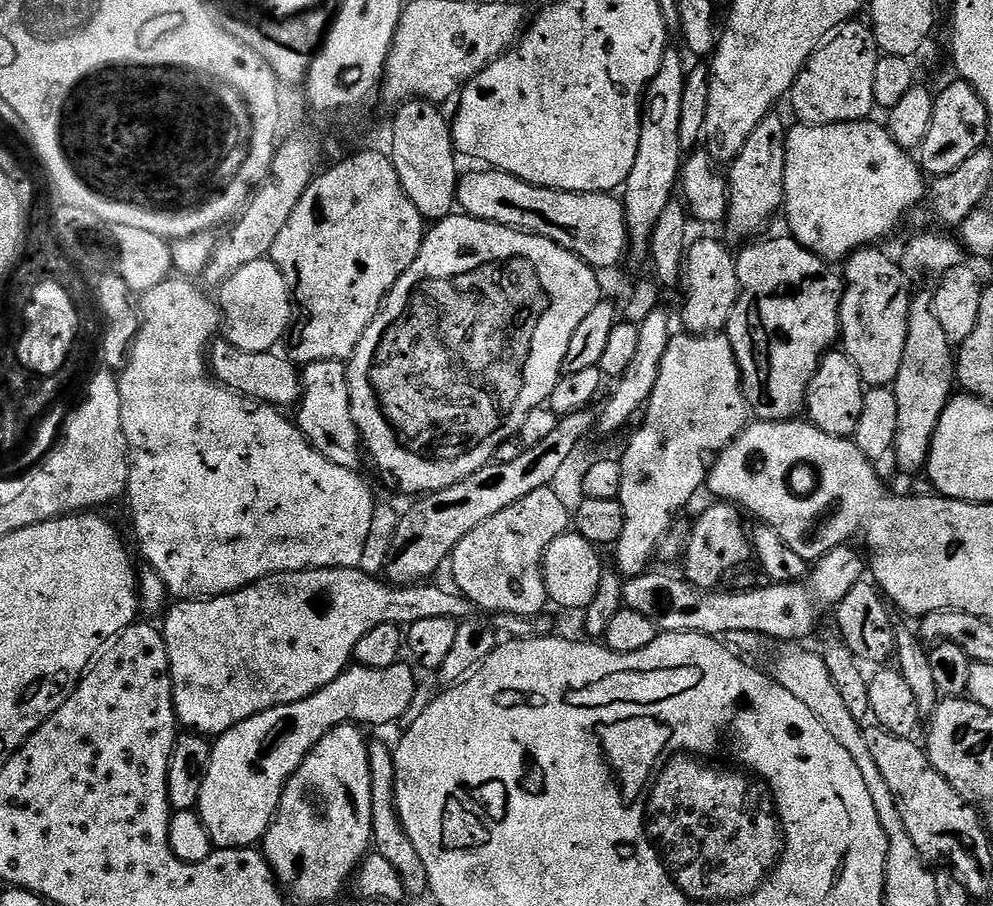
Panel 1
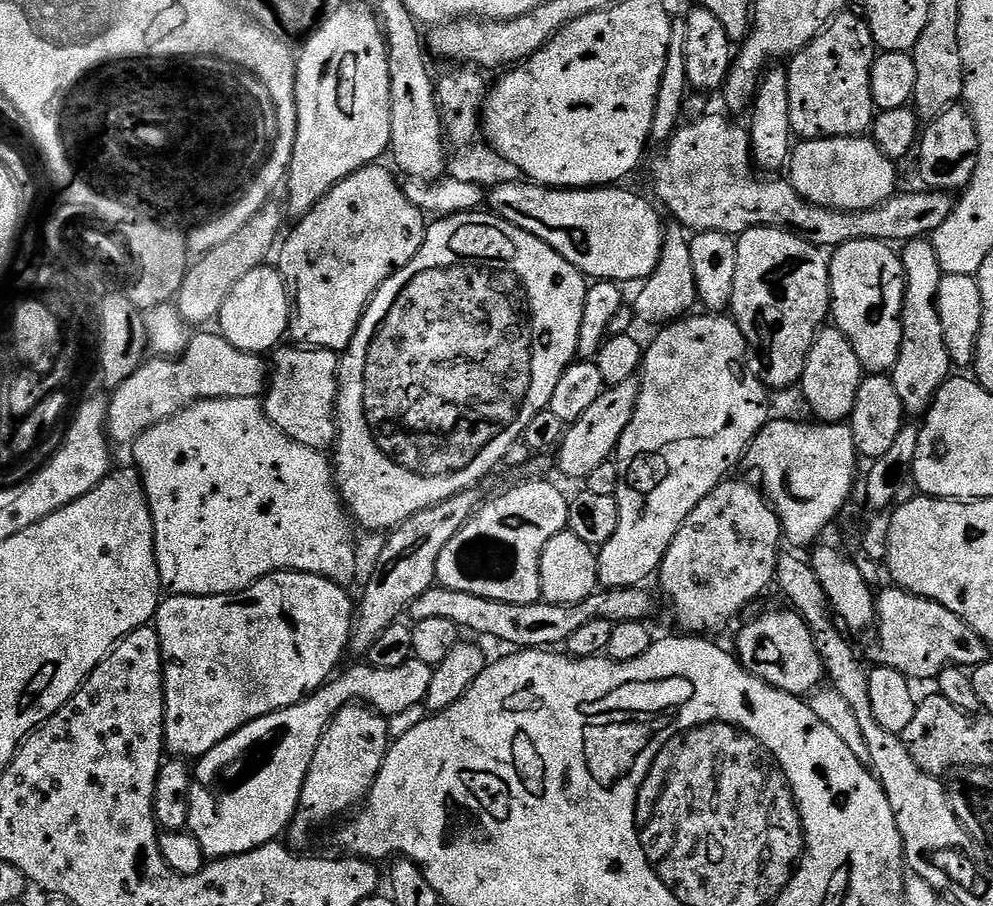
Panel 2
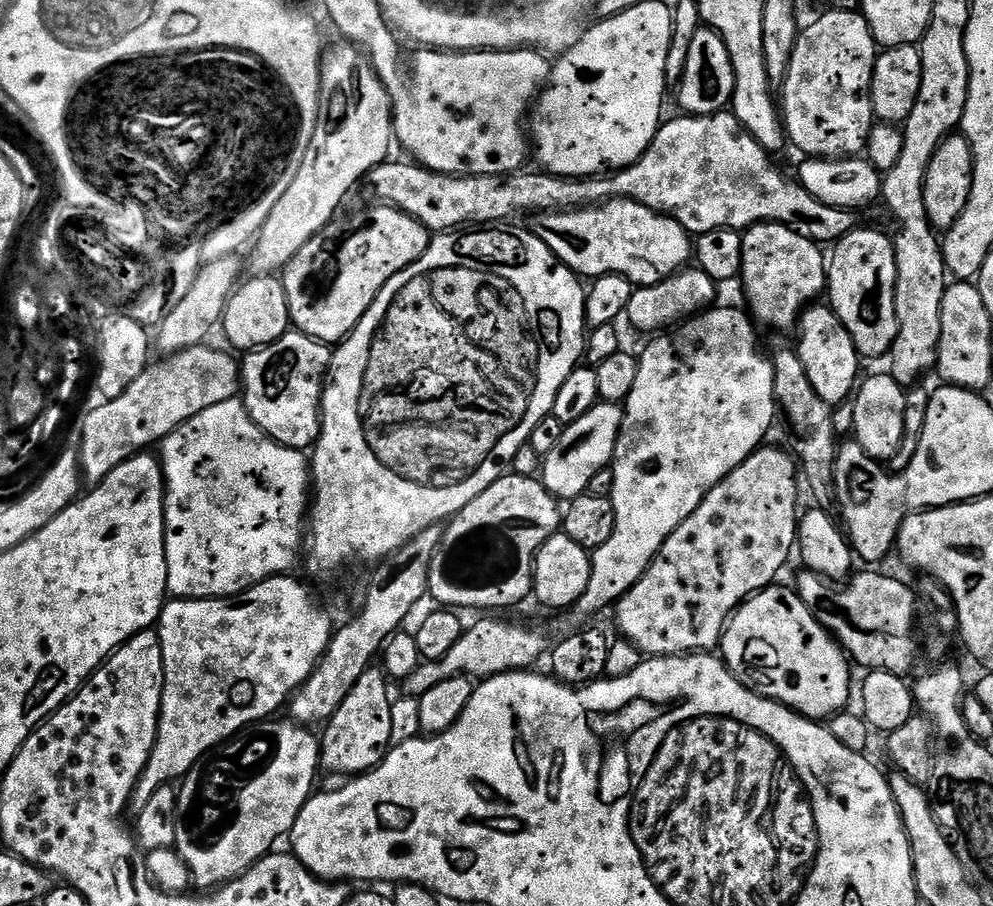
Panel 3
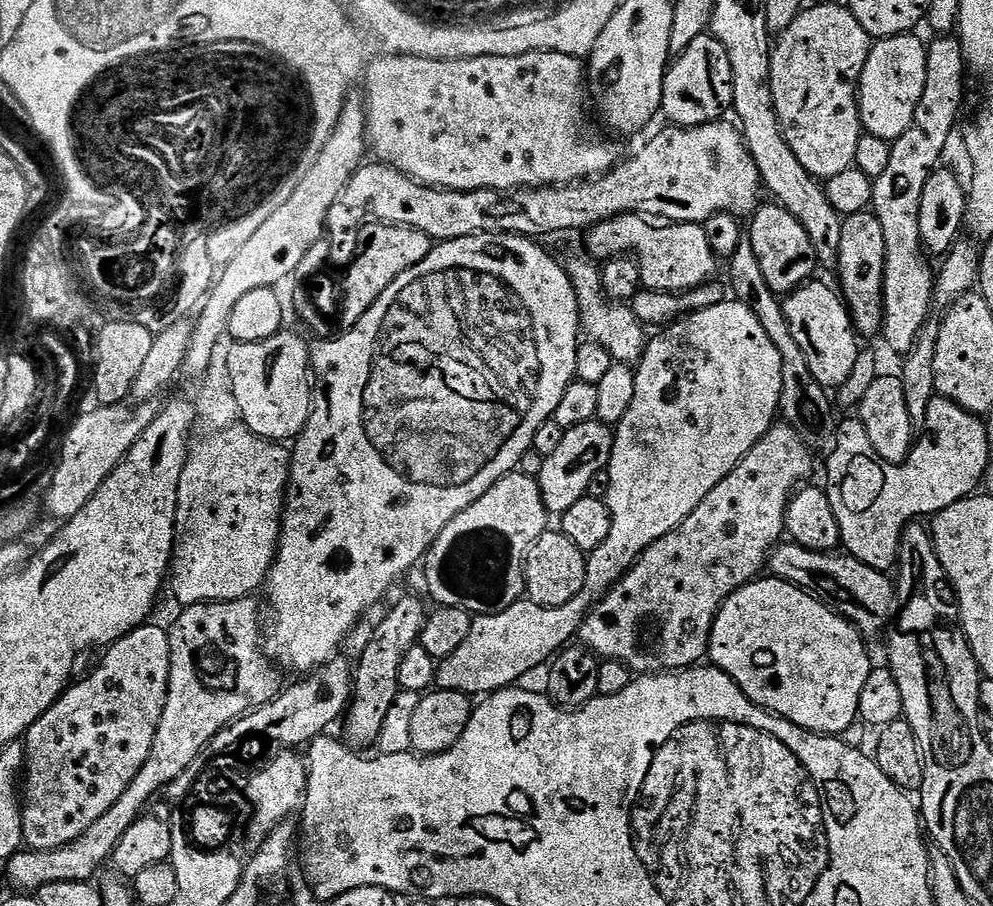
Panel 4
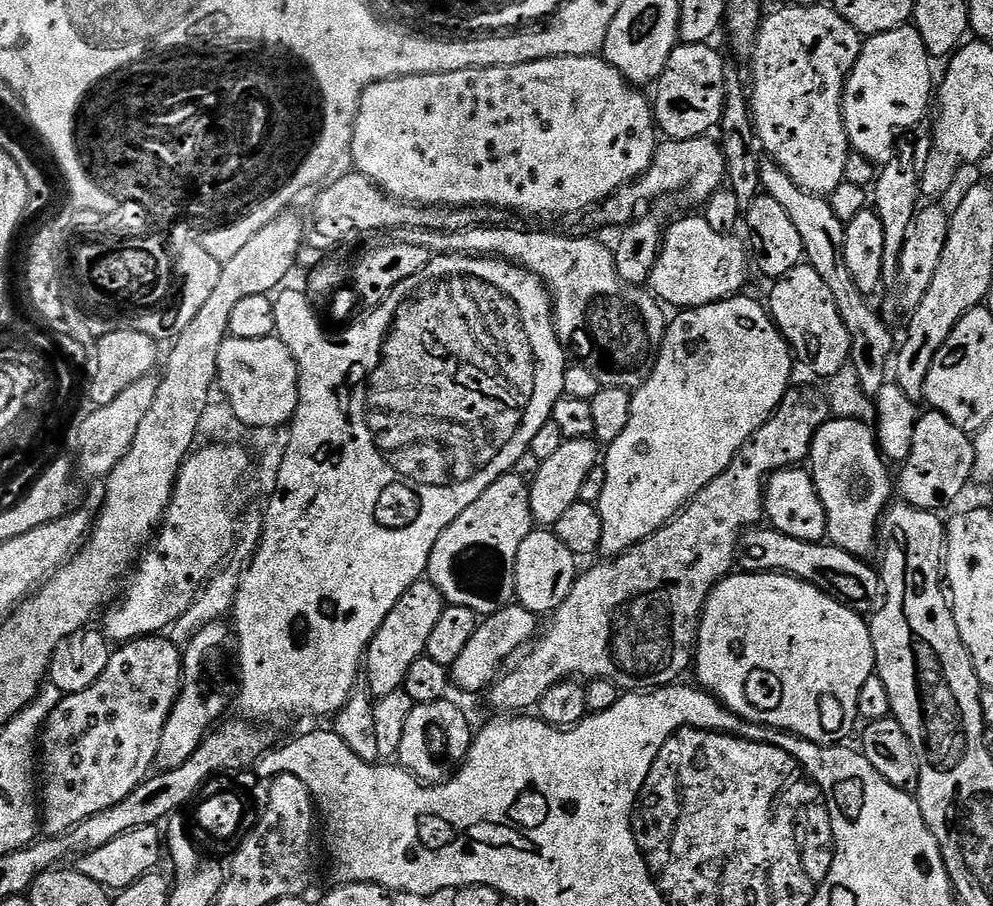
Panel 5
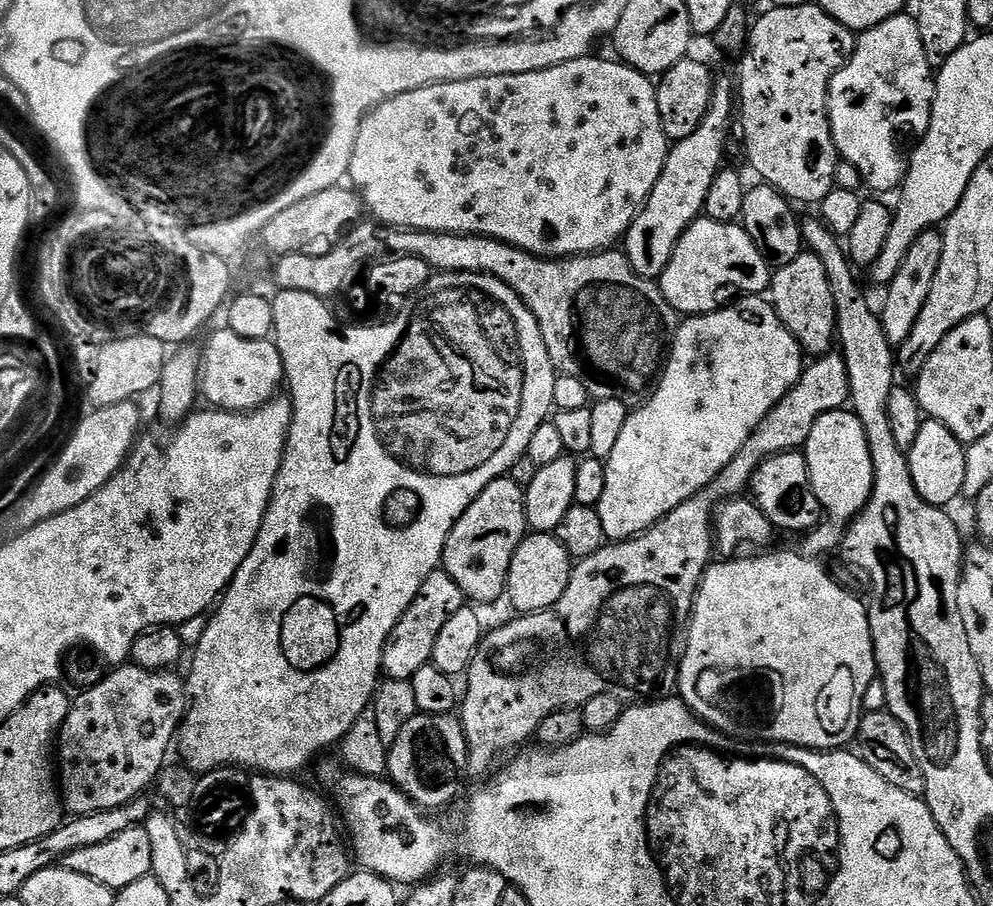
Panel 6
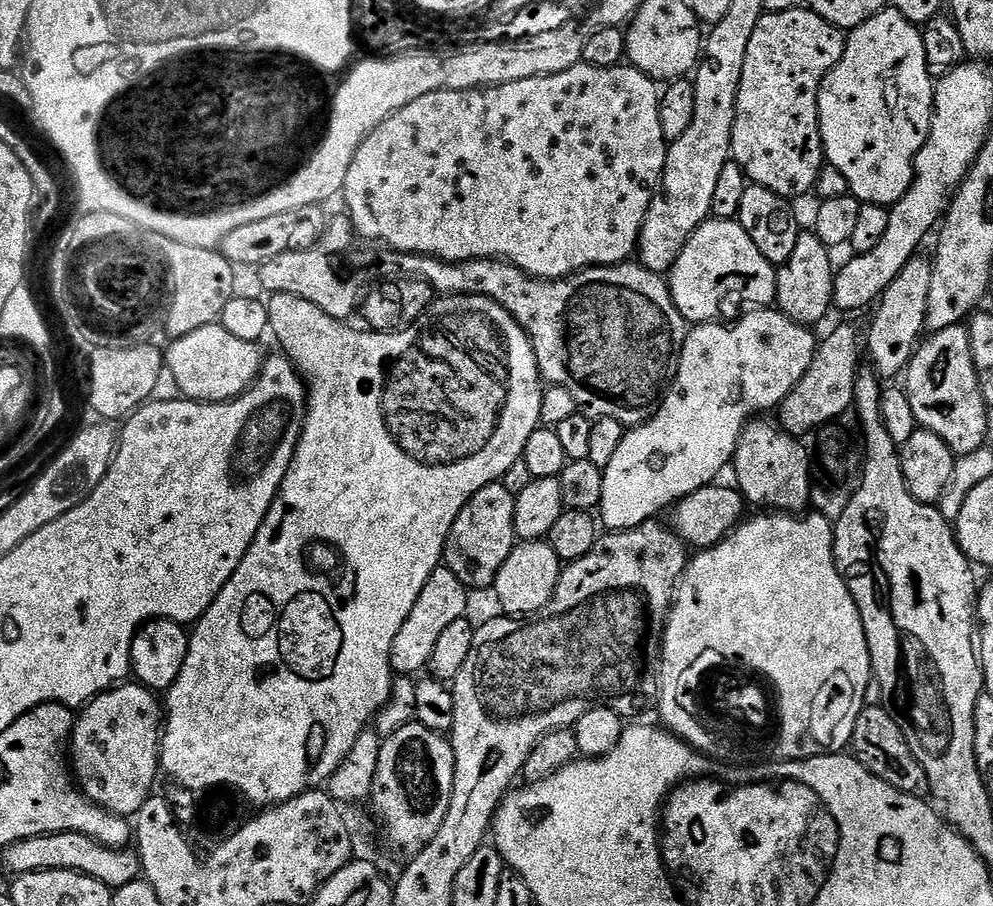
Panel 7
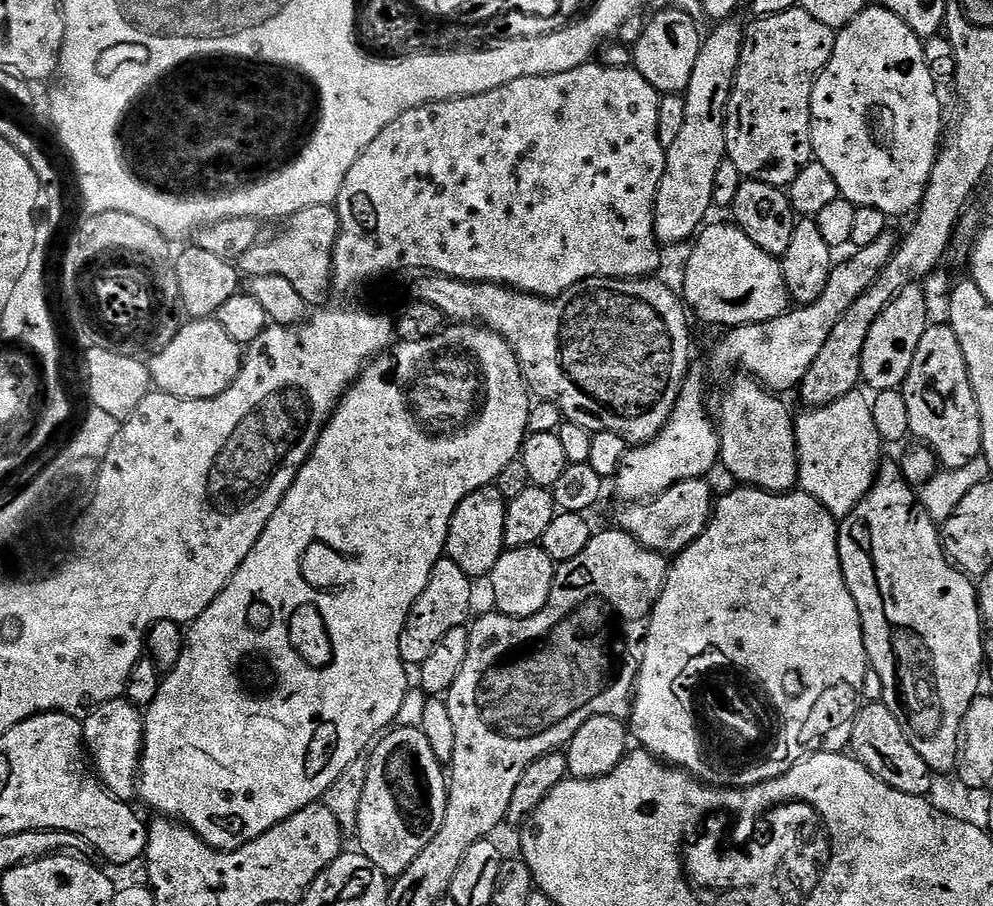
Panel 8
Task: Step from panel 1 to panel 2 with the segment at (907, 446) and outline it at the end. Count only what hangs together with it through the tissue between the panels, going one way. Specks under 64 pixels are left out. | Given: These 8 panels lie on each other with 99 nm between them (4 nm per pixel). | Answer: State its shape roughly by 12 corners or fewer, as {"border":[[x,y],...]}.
{"border":[[931,239],[903,245],[902,346],[891,370],[923,417],[954,365]]}

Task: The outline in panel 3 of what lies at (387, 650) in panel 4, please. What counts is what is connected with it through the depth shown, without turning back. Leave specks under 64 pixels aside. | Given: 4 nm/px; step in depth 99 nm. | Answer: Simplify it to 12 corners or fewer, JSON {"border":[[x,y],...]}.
{"border":[[368,668],[323,725],[320,768],[369,772],[393,747],[389,677]]}

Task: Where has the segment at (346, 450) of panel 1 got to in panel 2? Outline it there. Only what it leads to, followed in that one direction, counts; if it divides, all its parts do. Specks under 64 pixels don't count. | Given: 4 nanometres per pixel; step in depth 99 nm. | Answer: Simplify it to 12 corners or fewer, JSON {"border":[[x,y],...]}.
{"border":[[277,347],[264,413],[294,442],[336,443],[341,357]]}

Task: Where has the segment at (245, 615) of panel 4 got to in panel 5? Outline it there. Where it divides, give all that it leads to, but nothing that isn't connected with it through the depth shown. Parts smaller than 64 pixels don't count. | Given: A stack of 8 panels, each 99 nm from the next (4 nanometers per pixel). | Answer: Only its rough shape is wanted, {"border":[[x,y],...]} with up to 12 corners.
{"border":[[227,623],[207,624],[183,649],[180,697],[158,742],[169,772],[194,754],[228,700],[216,689],[212,651]]}

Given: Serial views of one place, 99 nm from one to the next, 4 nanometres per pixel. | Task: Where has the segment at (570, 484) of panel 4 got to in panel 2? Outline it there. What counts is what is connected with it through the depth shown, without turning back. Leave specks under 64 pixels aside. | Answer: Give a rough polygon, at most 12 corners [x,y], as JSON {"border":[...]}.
{"border":[[636,378],[605,387],[567,425],[559,471],[587,478],[613,459],[638,402]]}

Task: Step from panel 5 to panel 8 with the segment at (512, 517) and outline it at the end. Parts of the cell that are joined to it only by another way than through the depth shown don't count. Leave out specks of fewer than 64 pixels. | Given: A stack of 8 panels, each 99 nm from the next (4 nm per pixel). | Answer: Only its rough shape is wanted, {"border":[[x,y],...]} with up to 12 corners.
{"border":[[495,486],[461,502],[447,559],[487,577],[505,552],[508,504]]}

